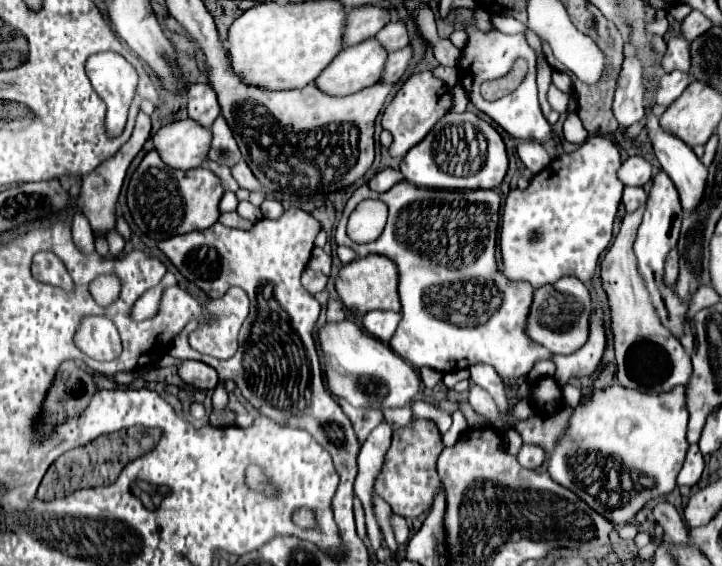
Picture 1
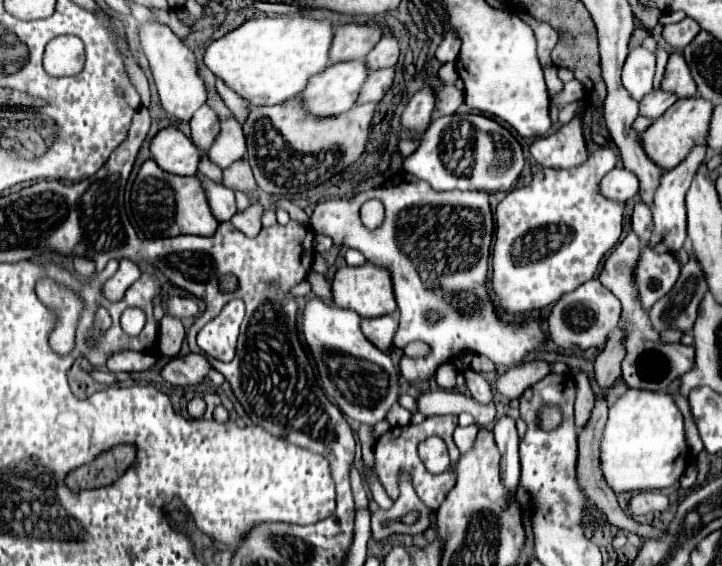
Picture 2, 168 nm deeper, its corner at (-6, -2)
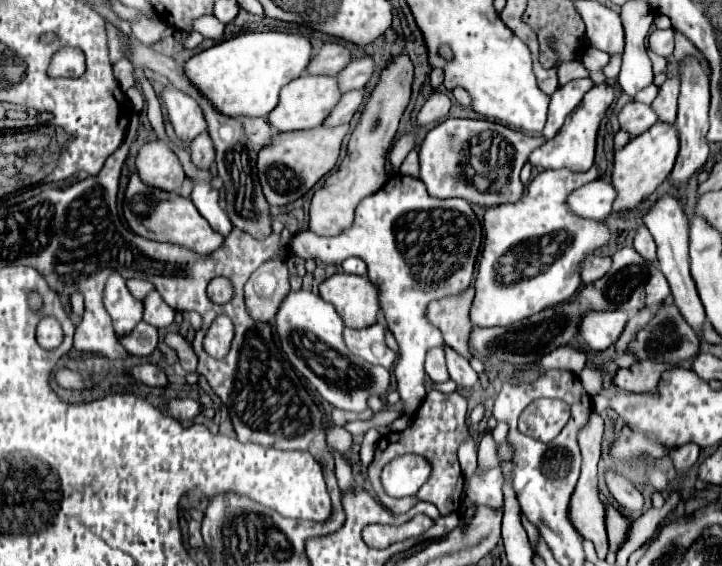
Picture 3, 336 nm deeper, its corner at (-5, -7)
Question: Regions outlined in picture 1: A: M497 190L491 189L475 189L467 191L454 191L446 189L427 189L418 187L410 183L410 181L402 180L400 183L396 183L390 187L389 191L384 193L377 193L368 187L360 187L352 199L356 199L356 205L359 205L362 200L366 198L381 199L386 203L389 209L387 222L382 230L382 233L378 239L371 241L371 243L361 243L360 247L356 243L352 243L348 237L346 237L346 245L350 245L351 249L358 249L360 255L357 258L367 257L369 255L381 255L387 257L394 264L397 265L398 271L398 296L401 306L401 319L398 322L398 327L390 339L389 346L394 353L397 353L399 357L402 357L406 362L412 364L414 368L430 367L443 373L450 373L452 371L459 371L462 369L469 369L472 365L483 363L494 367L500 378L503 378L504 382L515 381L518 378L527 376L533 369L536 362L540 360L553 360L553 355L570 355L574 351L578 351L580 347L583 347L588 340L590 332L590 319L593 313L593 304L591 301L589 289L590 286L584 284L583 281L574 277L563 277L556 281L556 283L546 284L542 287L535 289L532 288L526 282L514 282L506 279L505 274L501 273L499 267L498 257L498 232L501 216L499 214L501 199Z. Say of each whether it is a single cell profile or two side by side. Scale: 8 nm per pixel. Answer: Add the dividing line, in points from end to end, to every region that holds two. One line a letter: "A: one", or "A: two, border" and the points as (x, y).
A: two, border (534, 290), (526, 320), (526, 333), (553, 354)

